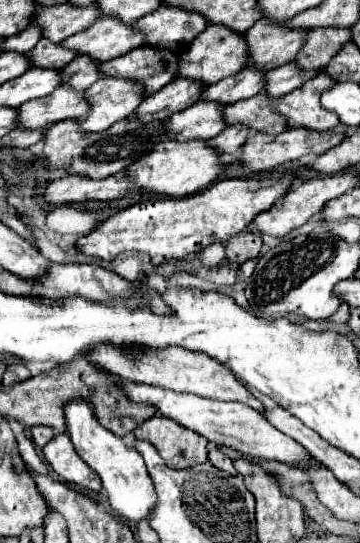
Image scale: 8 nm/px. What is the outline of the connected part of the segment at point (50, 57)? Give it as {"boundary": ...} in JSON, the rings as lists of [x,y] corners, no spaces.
{"boundary":[[[41,39],[33,51],[27,53],[31,59],[31,67],[41,67],[41,69],[61,69],[65,67],[71,59],[75,59],[73,51],[63,49],[59,43],[49,43],[47,39]]]}

